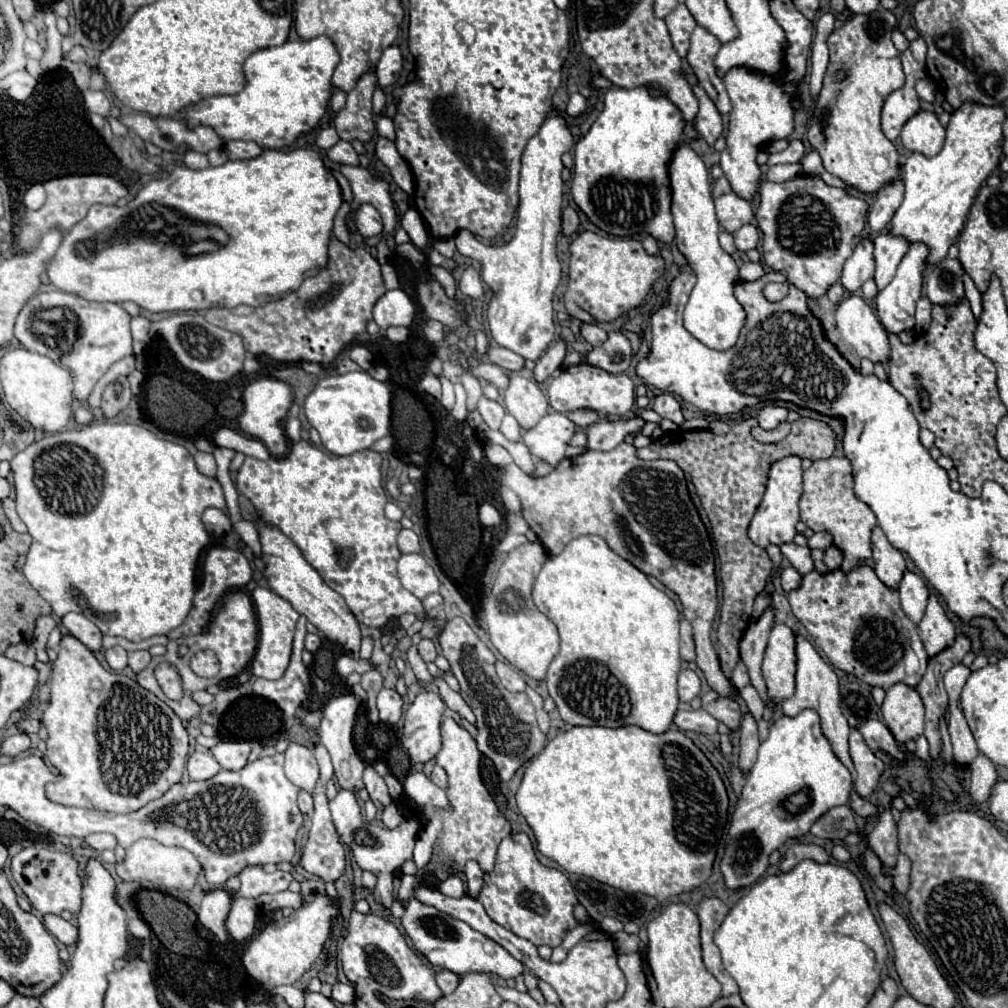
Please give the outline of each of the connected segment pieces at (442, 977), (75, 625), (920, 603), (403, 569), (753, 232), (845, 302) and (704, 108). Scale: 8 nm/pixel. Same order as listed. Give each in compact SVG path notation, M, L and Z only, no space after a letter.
M440 971L436 975L436 983L438 983L438 987L442 989L444 995L448 995L448 993L454 991L454 987L456 987L454 981L458 981L458 975L454 975L452 971Z
M68 613L62 617L62 625L76 637L80 639L92 653L102 651L102 633L100 629L86 619L82 613Z
M906 571L902 581L900 581L900 603L902 603L902 609L904 613L914 621L918 623L924 615L924 609L926 609L926 603L928 603L928 587L926 583L922 581L920 575L912 573L912 571Z
M406 553L398 559L398 575L402 585L424 601L430 593L438 591L438 577L420 553Z
M748 223L748 225L744 225L742 229L738 229L738 231L734 233L734 243L736 243L736 247L738 247L740 251L754 249L754 247L758 245L758 229L756 229L756 225Z
M850 293L838 303L836 305L836 323L838 323L838 331L840 331L842 339L848 341L860 357L868 357L874 363L876 361L888 361L888 355L890 355L888 335L886 335L880 319L876 319L874 309L862 297Z
M694 85L692 91L700 103L700 111L696 117L696 129L712 145L722 135L722 129L724 129L722 127L722 115L716 109L714 101L706 95L706 91L700 85Z

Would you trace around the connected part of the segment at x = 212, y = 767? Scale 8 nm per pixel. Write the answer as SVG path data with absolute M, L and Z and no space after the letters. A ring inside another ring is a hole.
M194 751L188 759L188 773L190 779L202 781L202 779L212 779L222 767L216 763L216 759L206 753L206 751Z

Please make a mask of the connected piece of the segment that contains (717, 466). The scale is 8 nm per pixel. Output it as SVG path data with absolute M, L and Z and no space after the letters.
M750 419L732 425L728 435L714 435L712 431L682 431L676 429L672 433L664 433L660 439L652 441L648 447L638 449L640 459L672 459L678 467L692 477L700 503L708 515L712 525L712 535L716 543L716 551L720 557L720 579L722 579L722 607L720 607L720 625L718 625L718 657L722 671L730 677L736 667L740 653L738 643L742 633L748 627L752 603L756 595L766 587L766 579L772 569L772 561L766 549L756 547L748 535L748 523L762 501L766 491L768 469L774 461L780 461L788 455L796 455L800 459L828 459L834 453L834 433L832 429L814 419L796 419L792 423L792 431L780 443L758 443L750 435Z

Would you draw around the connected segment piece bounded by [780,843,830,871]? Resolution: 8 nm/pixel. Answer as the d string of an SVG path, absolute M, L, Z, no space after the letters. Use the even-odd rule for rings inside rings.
M794 843L786 849L782 861L780 861L780 869L782 871L790 871L796 863L804 861L804 859L814 859L816 863L828 863L830 855L814 843Z

